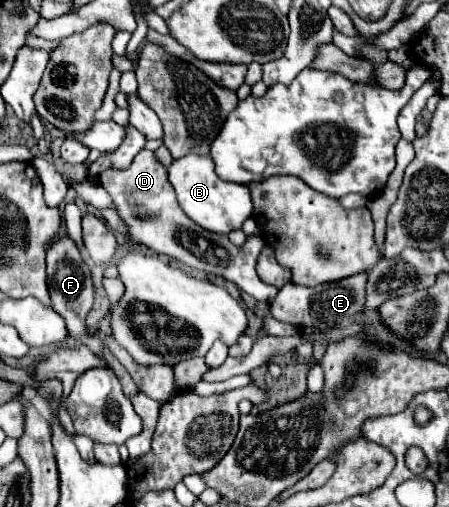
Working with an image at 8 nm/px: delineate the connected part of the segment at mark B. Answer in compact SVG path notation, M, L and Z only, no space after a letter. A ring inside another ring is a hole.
M185 155L181 159L175 159L169 169L169 183L173 185L177 193L177 201L181 209L187 213L189 219L193 219L197 225L211 229L213 233L227 235L233 229L239 229L241 223L253 213L253 205L249 201L249 189L239 183L223 181L213 171L213 161L209 155Z

